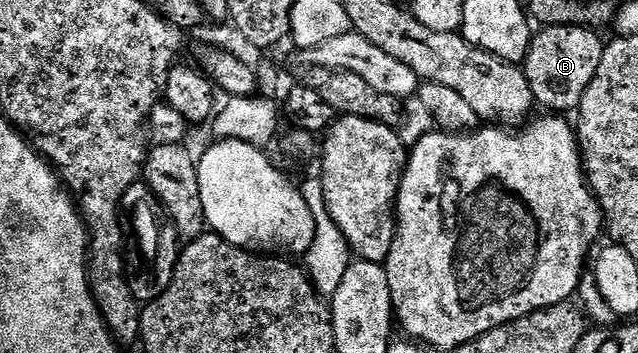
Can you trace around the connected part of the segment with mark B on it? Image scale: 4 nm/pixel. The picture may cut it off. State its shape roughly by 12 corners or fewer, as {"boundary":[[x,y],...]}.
{"boundary":[[544,27],[522,68],[533,102],[579,110],[606,41],[584,27]]}

